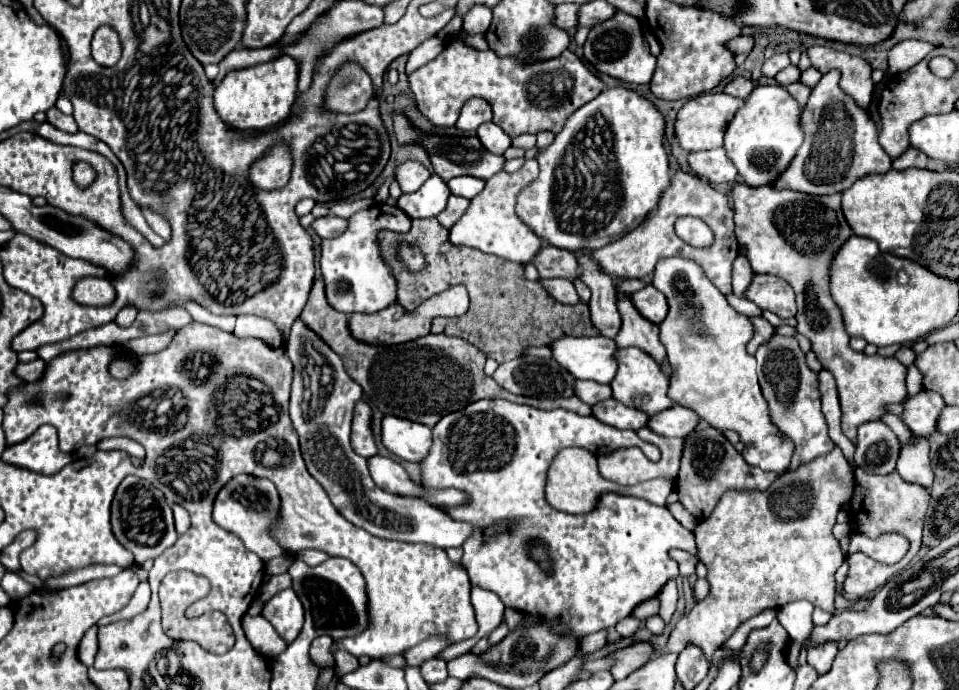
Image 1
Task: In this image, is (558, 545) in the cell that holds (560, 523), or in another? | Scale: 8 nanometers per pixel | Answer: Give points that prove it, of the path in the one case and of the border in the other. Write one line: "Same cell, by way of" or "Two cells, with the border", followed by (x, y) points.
Same cell, by way of (553, 532)

